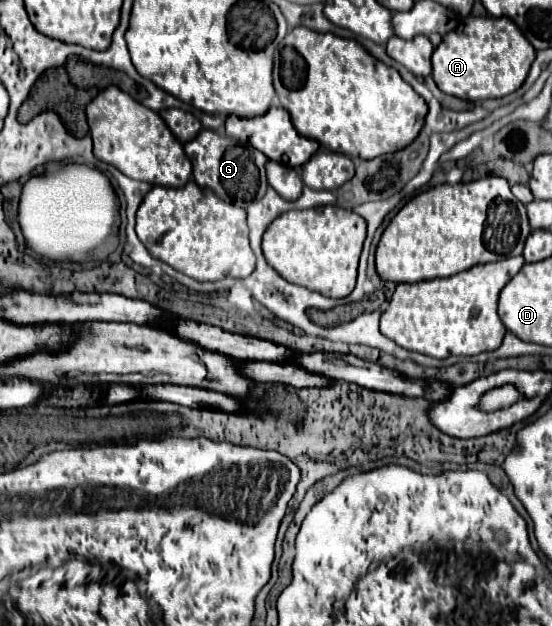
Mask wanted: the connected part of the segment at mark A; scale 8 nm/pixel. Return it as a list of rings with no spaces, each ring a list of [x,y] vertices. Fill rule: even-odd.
[[[467,16],[455,30],[443,36],[443,42],[433,52],[433,80],[441,92],[463,100],[503,98],[521,88],[533,60],[535,48],[509,18]]]

